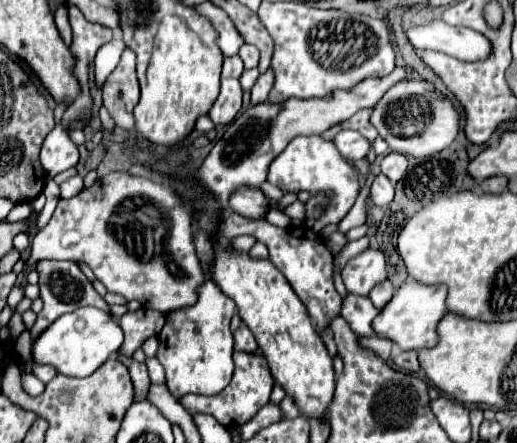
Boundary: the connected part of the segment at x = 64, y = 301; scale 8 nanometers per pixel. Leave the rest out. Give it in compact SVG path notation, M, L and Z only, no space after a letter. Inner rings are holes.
M40 261L36 265L36 271L40 275L38 285L40 285L40 297L44 301L44 309L38 313L38 319L36 319L34 327L30 329L32 337L38 337L40 331L44 331L50 323L54 323L54 319L58 319L64 313L76 311L78 307L92 305L92 307L98 307L110 315L110 309L108 309L108 303L104 301L104 297L100 297L96 293L92 283L86 279L86 275L78 269L78 265L74 261Z

